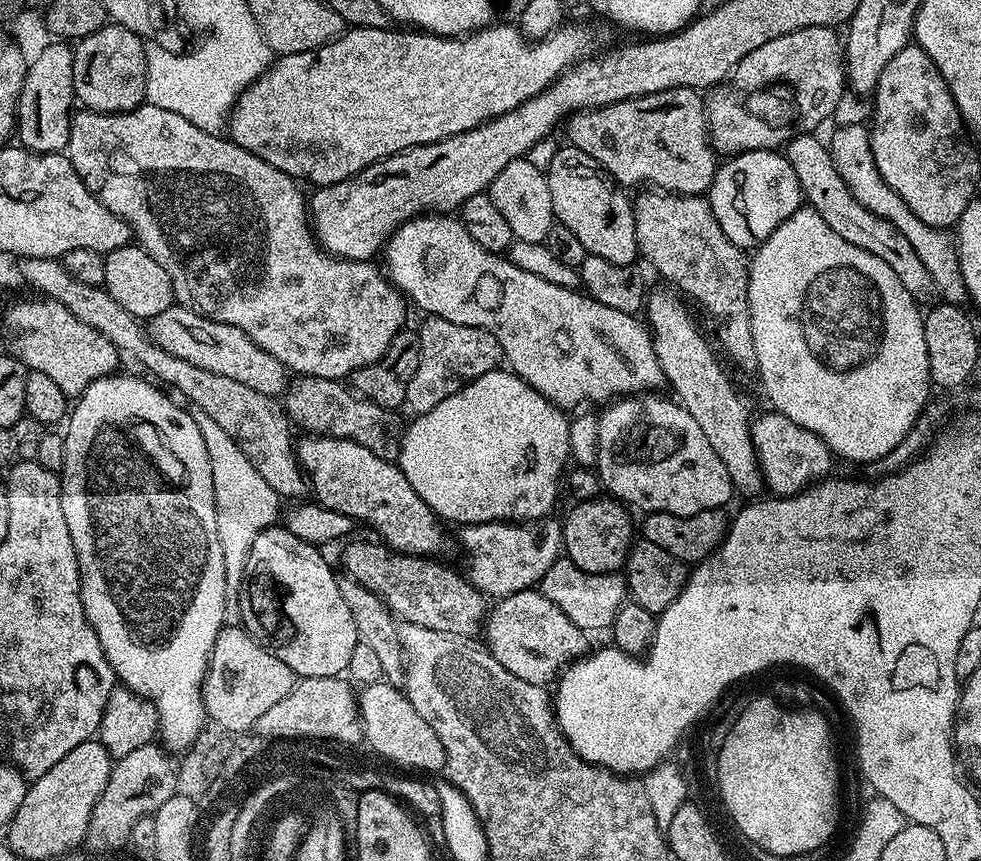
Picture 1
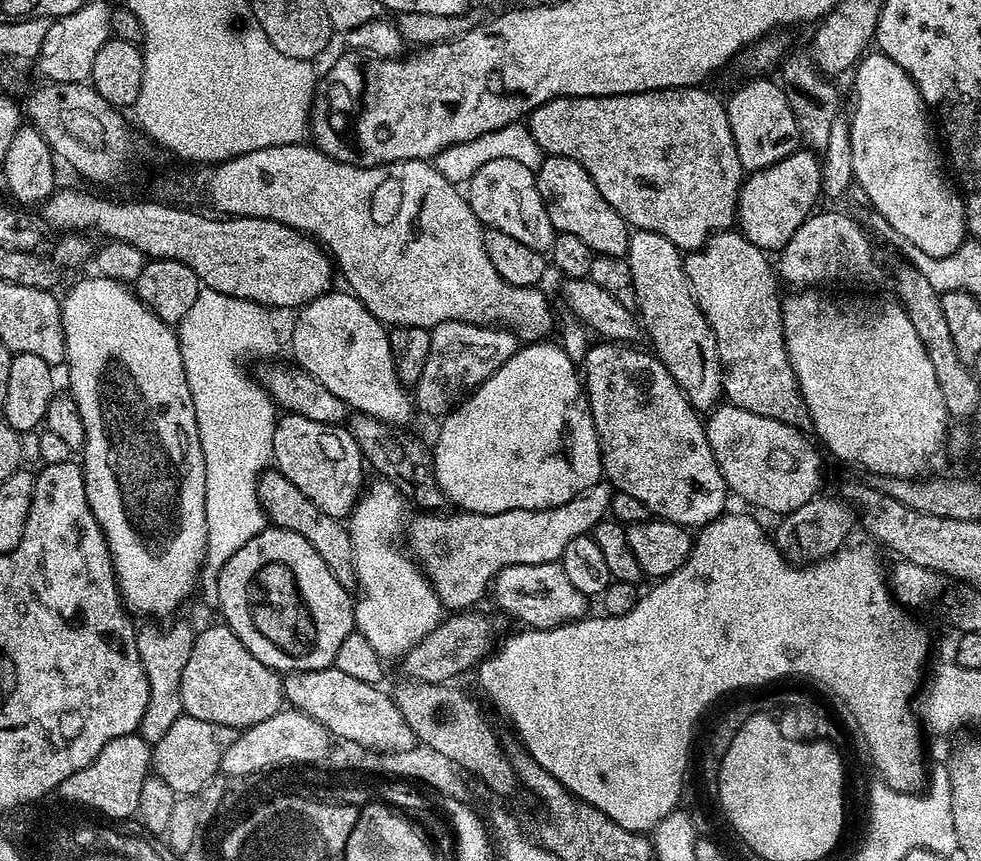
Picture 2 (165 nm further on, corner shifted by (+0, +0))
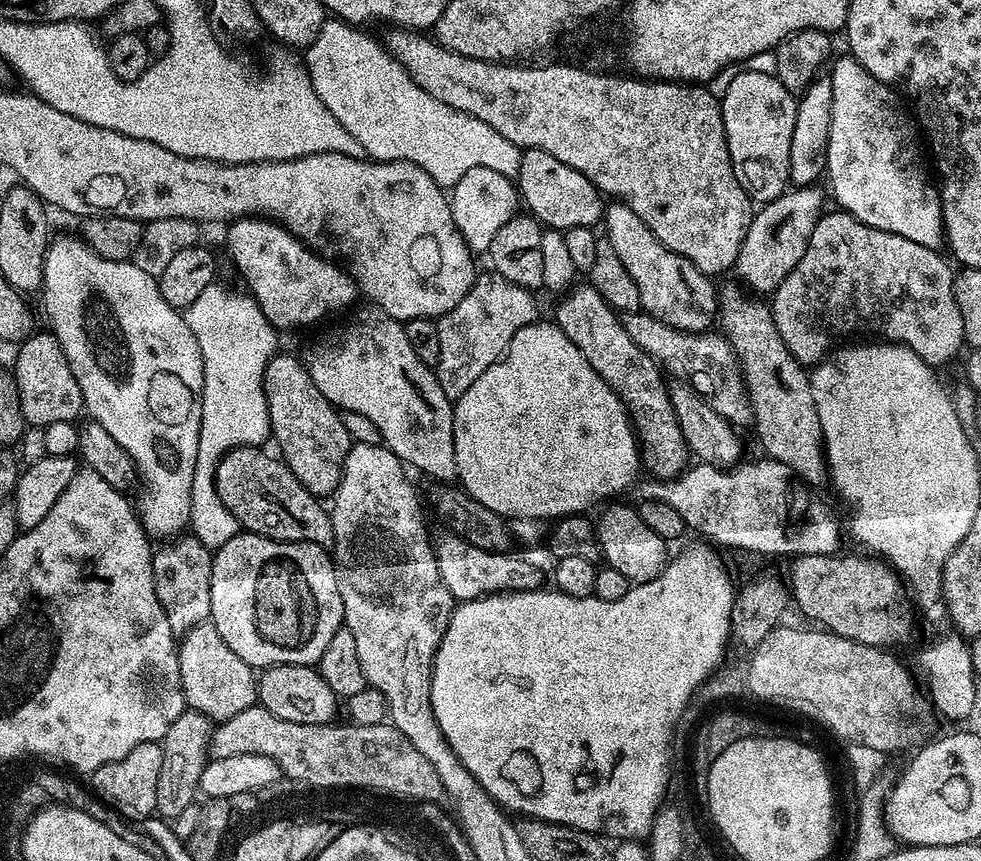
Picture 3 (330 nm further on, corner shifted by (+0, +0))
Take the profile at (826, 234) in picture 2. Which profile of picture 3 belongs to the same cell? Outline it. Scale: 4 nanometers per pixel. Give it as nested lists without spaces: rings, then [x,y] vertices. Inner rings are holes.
[[[829,211],[820,217],[817,225],[814,226],[809,245],[806,246],[801,260],[790,270],[790,274],[786,276],[785,280],[778,285],[775,292],[770,296],[774,326],[778,326],[778,334],[782,338],[782,342],[786,344],[786,350],[790,350],[790,354],[799,364],[815,366],[837,347],[840,341],[836,340],[842,339],[843,336],[856,336],[852,338],[875,338],[880,342],[901,344],[910,350],[914,350],[914,354],[918,354],[918,358],[922,358],[927,364],[933,366],[950,363],[959,354],[960,348],[965,347],[962,314],[958,314],[958,302],[954,302],[953,265],[947,259],[944,261],[937,249],[918,246],[918,242],[910,242],[910,238],[902,238],[902,234],[894,234],[886,230],[878,230],[874,226],[866,226],[862,222],[858,222],[858,218],[854,218],[846,211],[835,211],[832,213]]]

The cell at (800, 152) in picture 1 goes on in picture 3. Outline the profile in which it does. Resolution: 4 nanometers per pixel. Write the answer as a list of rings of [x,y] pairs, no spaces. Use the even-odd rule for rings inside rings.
[[[737,71],[720,100],[720,113],[734,166],[734,178],[746,190],[749,200],[765,205],[784,194],[790,184],[790,146],[796,125],[798,100],[782,86],[776,75]]]

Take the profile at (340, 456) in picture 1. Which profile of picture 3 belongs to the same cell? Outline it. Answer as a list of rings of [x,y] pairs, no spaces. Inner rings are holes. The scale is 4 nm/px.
[[[283,354],[273,356],[264,371],[264,393],[272,427],[271,439],[274,444],[276,440],[277,446],[280,447],[279,455],[284,463],[298,478],[298,482],[302,482],[302,486],[310,490],[312,496],[331,497],[342,478],[346,454],[352,449],[354,443],[346,430],[341,413],[324,397],[322,390],[314,386],[314,378],[310,378],[308,365],[301,357],[299,360],[296,356],[283,356]]]

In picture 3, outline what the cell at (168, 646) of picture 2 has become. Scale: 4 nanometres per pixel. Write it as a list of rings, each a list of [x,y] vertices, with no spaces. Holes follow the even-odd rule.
[[[191,534],[169,539],[155,549],[152,554],[152,577],[154,594],[166,612],[166,622],[170,622],[176,634],[183,634],[194,626],[205,623],[211,617],[210,578],[212,577],[213,553]]]

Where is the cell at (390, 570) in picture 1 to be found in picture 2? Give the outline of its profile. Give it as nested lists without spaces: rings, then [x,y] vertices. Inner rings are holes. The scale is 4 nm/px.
[[[275,470],[261,472],[258,494],[265,517],[275,527],[285,528],[294,534],[302,534],[302,538],[306,538],[306,542],[310,542],[310,546],[318,550],[322,562],[330,566],[330,574],[334,574],[334,578],[338,578],[338,582],[342,582],[344,588],[349,590],[356,588],[356,570],[352,561],[348,530],[337,517],[322,514],[322,510],[318,510],[318,506],[314,506],[314,502],[310,502],[310,498],[306,498],[306,494],[298,490],[298,486],[294,486],[294,482],[290,482],[281,472]]]

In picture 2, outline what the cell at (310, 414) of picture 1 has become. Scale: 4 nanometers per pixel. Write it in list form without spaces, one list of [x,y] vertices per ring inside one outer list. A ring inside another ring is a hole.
[[[356,414],[351,417],[350,431],[358,442],[367,467],[376,471],[377,477],[390,481],[404,497],[405,501],[417,504],[420,510],[440,510],[446,504],[443,490],[436,481],[436,471],[432,465],[432,452],[416,436],[395,424],[387,424],[373,416]]]

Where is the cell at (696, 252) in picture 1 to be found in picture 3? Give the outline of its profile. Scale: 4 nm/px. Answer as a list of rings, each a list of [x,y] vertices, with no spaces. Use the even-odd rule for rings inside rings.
[[[743,287],[728,288],[719,293],[718,296],[718,324],[721,324],[722,335],[728,341],[728,345],[734,350],[737,365],[744,378],[744,388],[748,391],[748,401],[752,407],[752,424],[756,428],[756,436],[760,439],[760,444],[765,448],[767,455],[773,460],[784,463],[789,470],[797,477],[804,479],[808,484],[825,483],[828,480],[828,462],[824,458],[824,435],[822,434],[822,426],[818,422],[818,410],[814,406],[814,394],[812,393],[812,382],[809,373],[806,371],[805,365],[799,364],[798,361],[790,354],[790,350],[786,350],[786,344],[782,342],[782,338],[778,334],[778,326],[774,326],[774,318],[772,317],[772,309],[763,299],[757,298],[755,295],[749,294]]]

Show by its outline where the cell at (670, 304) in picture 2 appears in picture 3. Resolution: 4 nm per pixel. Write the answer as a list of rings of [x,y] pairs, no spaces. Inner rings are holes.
[[[612,202],[605,207],[602,217],[603,235],[614,246],[622,266],[626,266],[630,278],[634,278],[634,286],[638,286],[638,298],[643,311],[649,312],[658,322],[666,322],[666,326],[674,326],[683,332],[706,332],[713,327],[718,316],[718,288],[713,281],[700,272],[690,261],[682,258],[682,254],[674,254],[630,210],[630,206]]]

